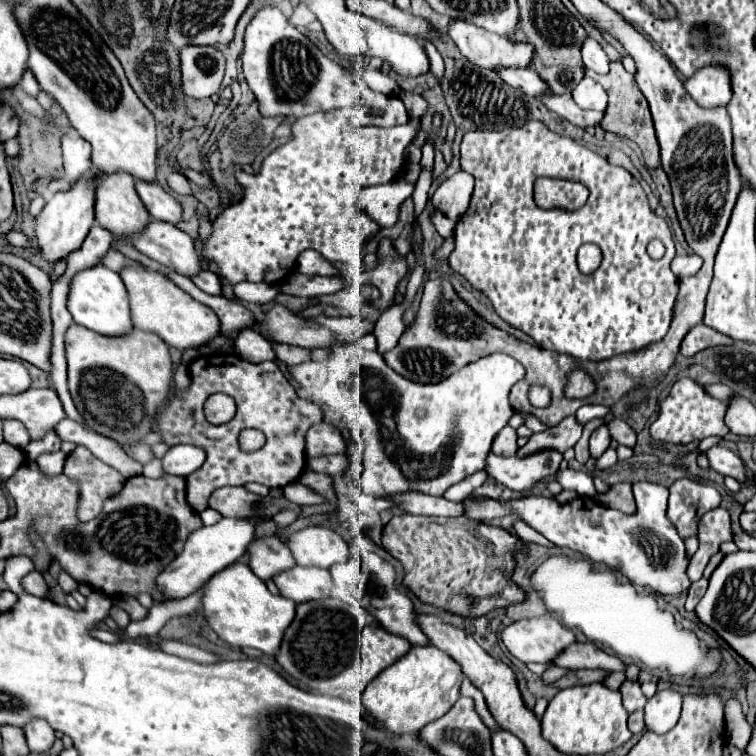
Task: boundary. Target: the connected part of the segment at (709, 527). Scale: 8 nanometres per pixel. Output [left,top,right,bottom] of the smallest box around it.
[687,508,733,582]

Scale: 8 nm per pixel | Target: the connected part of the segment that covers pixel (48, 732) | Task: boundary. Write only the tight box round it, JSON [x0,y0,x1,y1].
[23,720,55,752]

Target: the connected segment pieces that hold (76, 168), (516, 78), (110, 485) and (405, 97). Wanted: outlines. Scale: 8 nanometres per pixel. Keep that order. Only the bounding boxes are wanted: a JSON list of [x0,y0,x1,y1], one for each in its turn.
[[61,134,91,184],[497,68,547,96],[65,446,125,522],[400,92,429,118]]

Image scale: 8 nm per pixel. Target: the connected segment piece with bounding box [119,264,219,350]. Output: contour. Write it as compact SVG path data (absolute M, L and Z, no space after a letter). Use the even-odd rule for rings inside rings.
M137 264L125 266L119 272L119 276L127 288L131 320L133 320L135 328L155 332L169 346L175 346L181 350L199 348L199 346L211 342L219 334L217 314L209 306L193 300L187 292L183 292L179 286L175 286L167 276L147 270L143 266L137 266Z

